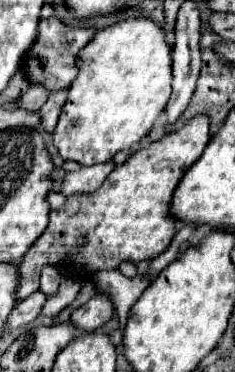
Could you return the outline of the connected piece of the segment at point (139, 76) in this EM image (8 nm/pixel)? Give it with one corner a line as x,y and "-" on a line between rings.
130,17
130,19
124,19
112,27
106,27
104,31
98,31
92,41
78,53
78,75
74,79
74,83
70,85
68,89
68,99
62,107
62,113
58,117
58,125
54,129
54,147
58,149
58,155
64,159
64,161
76,161
80,165
96,165
96,163
104,163
108,159
112,159
118,151
126,149
126,147
132,147
134,143
142,141
148,131
152,129
156,117
164,111
168,99
170,99
170,93
172,93
172,49
170,45
166,45
164,41
164,29
160,29
154,21
146,19
146,17

